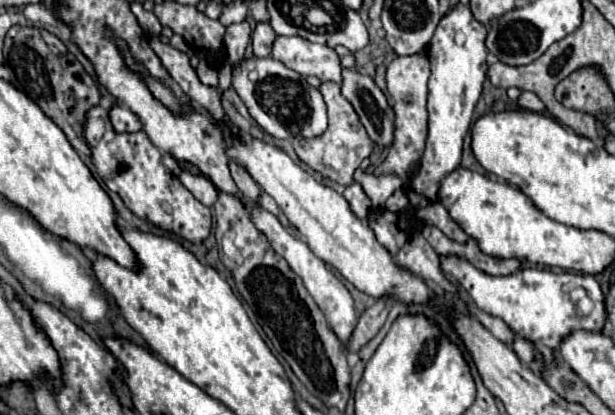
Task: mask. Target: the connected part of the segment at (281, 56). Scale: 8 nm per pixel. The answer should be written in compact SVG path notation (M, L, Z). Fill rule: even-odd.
M278 36L272 48L272 58L302 76L318 76L322 82L342 80L338 54L324 44L312 44L300 36Z

